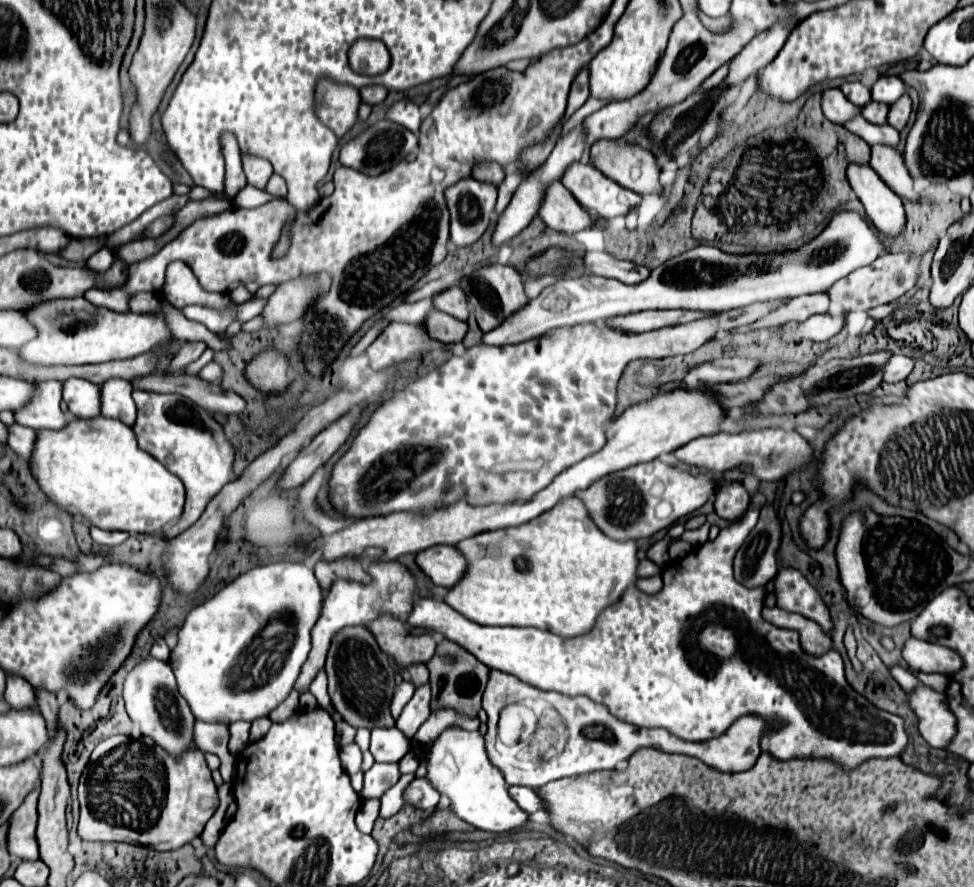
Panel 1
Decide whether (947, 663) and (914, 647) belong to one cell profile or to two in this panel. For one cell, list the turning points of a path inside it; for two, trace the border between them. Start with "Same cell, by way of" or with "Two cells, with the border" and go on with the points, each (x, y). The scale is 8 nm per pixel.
Same cell, by way of (931, 650)

